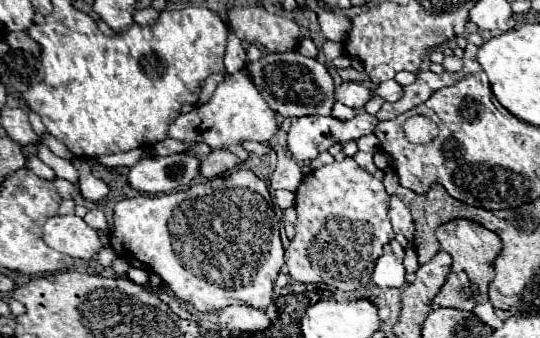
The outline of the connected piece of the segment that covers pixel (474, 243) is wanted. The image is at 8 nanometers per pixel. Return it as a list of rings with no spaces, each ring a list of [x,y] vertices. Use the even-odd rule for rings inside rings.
[[[452,219],[436,229],[436,237],[440,247],[452,255],[450,275],[440,289],[440,293],[432,301],[432,309],[436,307],[454,307],[462,311],[472,311],[476,305],[488,301],[488,285],[494,279],[494,259],[502,251],[500,237],[470,219]]]

